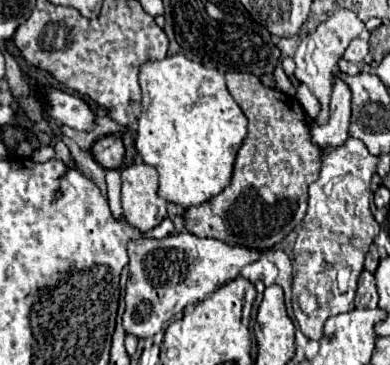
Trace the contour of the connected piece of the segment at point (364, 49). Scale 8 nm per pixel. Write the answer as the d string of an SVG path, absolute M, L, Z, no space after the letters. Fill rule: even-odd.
M355 38L355 40L351 40L351 44L345 50L343 58L347 62L351 62L351 64L361 64L367 54L369 54L369 44L365 40L361 40L361 38Z

